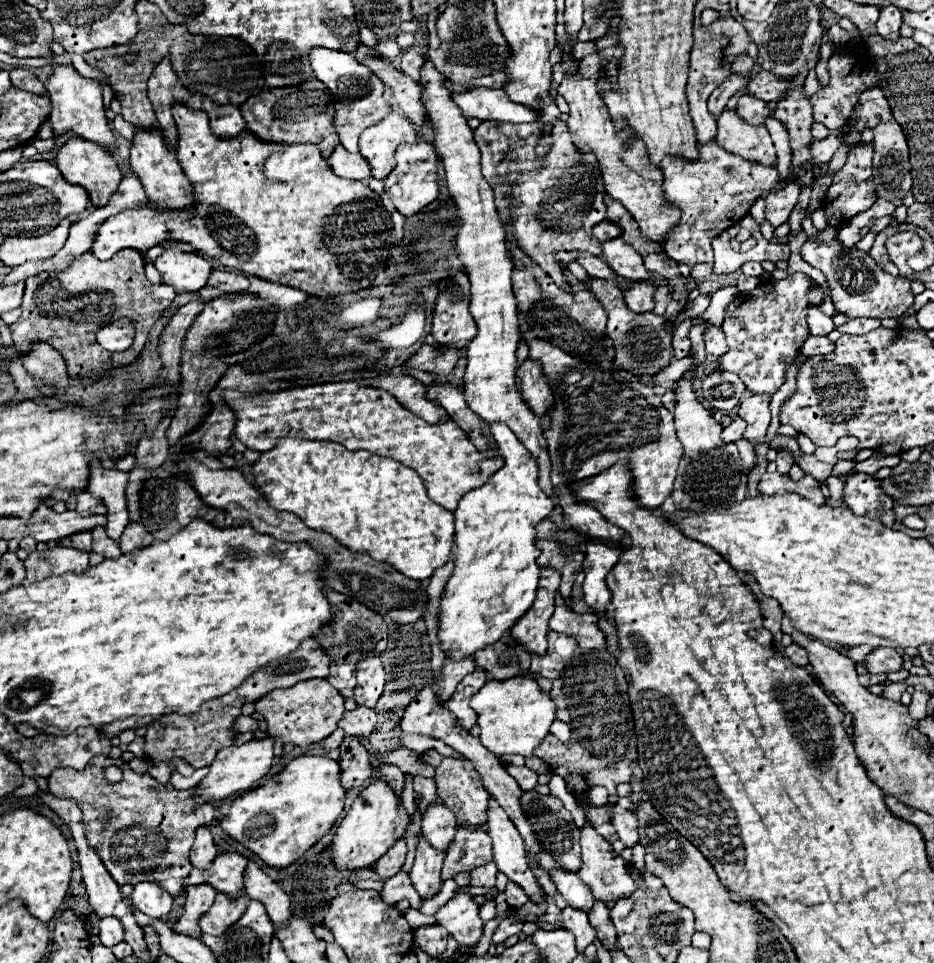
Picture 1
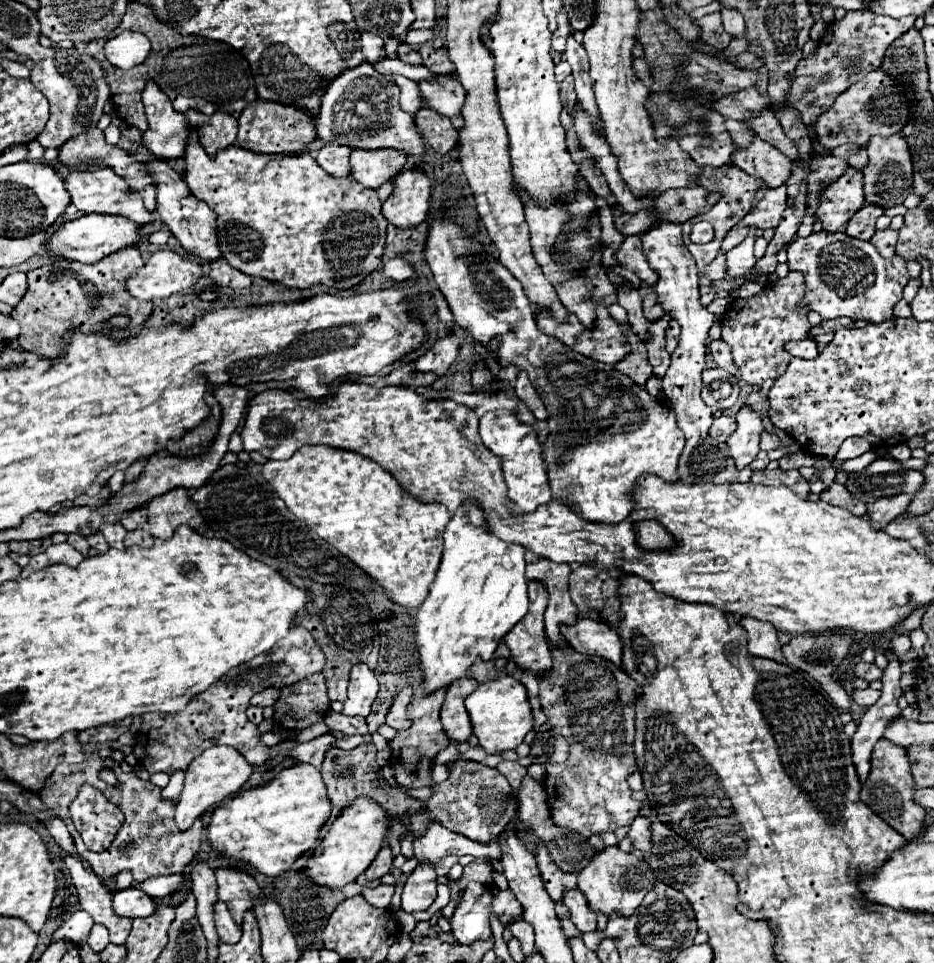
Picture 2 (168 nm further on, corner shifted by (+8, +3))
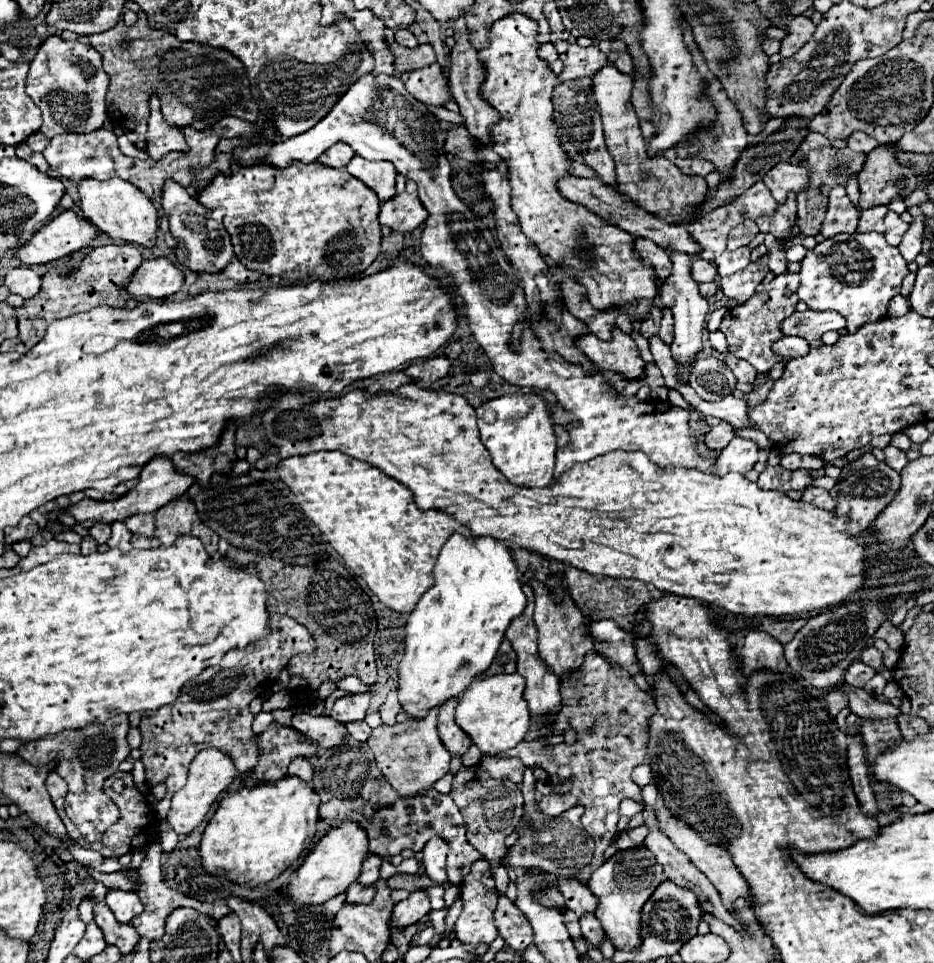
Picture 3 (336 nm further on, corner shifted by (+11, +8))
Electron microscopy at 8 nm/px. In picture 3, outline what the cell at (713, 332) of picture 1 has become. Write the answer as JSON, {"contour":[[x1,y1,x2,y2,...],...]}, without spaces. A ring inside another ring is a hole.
{"contour":[[730,352,720,354,720,360,724,360,726,366,730,366,730,370,734,372,734,376,736,376,738,382,746,382,746,384,752,384,752,382,754,382,756,370,754,370,746,360,740,360,740,358,736,358,736,356,730,354]]}

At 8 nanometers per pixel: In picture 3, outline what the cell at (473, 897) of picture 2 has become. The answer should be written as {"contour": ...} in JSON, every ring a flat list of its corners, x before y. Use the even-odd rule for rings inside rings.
{"contour":[[476,860,472,864,470,874,460,884,460,896,462,896,462,902,464,902,464,910,462,910,460,918,456,920,456,924,454,924,456,938,466,942,466,944,472,944,472,946,476,946,480,942,490,944,498,936,498,930,494,928,494,922,492,922,492,912,494,912,494,904,498,900,498,892,494,888,492,868,490,868,488,860]]}

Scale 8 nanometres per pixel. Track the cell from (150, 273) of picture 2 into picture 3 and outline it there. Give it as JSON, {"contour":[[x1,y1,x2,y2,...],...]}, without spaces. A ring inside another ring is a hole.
{"contour":[[166,256,144,260,132,274,128,292,134,298,166,298,176,294,184,284,184,274]]}

